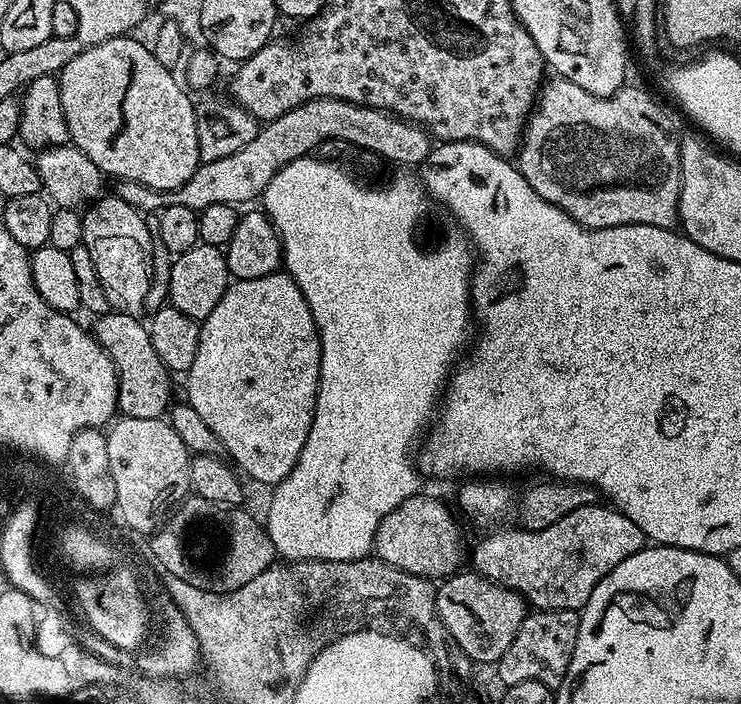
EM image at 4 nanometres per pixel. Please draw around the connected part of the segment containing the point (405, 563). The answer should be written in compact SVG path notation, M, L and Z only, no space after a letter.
M417 494L380 520L374 552L379 559L406 574L424 576L433 582L456 575L466 560L466 548L460 541L460 524L440 500Z

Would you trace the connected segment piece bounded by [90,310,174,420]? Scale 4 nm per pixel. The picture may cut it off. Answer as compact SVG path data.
M109 310L95 317L90 331L96 341L110 354L118 374L118 402L116 407L121 417L161 419L173 403L172 380L162 358L150 343L150 334L143 319L130 313Z

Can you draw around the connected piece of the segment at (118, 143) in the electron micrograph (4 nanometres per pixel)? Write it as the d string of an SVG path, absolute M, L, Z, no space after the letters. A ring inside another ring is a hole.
M131 35L119 36L87 45L82 53L66 63L58 73L62 114L66 114L71 143L90 158L105 177L116 176L117 181L137 180L142 186L150 186L159 192L175 192L190 182L202 163L196 104L187 96L185 85L172 77L167 63L156 58L148 44L132 39Z

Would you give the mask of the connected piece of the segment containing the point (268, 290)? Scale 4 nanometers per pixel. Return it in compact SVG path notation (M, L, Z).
M271 272L262 278L250 278L249 280L237 280L229 283L226 294L210 310L210 314L200 324L200 341L198 342L198 354L194 354L194 366L186 374L188 380L188 396L186 402L198 410L198 415L214 430L214 434L220 440L221 449L230 457L231 463L245 477L249 476L252 480L257 480L260 484L275 486L281 484L294 470L298 462L298 454L302 454L302 446L306 446L306 434L310 434L310 426L314 418L316 409L316 395L320 389L320 363L322 362L322 350L320 349L320 329L314 322L314 314L310 314L310 306L302 294L302 290L295 284L292 277L287 272Z

